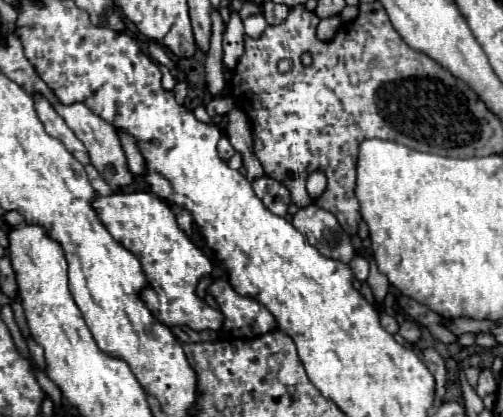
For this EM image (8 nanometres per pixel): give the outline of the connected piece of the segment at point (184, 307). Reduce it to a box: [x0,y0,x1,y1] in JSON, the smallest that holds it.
[92,193,222,331]

